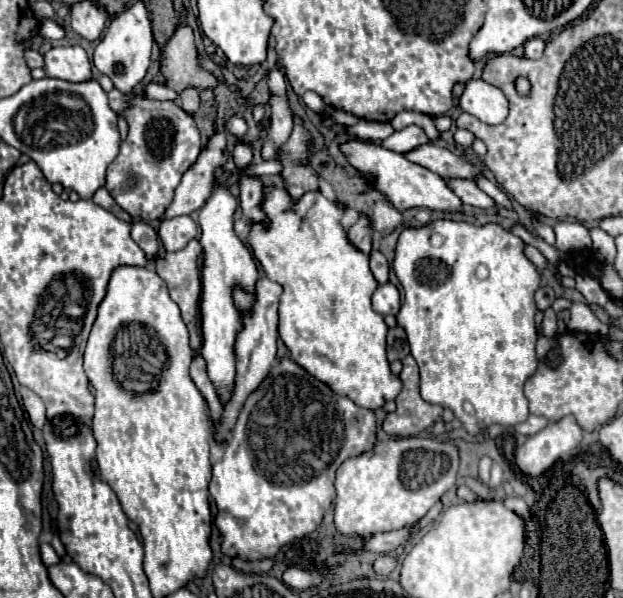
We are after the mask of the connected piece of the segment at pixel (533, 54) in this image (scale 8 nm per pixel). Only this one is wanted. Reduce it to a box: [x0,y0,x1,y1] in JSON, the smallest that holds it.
[524,38,544,58]

